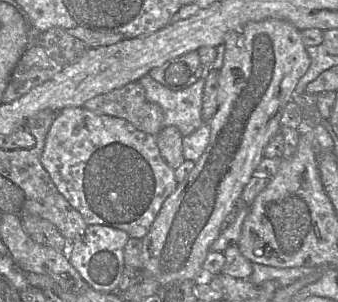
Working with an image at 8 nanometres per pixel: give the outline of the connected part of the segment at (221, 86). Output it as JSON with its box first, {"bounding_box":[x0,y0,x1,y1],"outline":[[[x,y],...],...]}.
{"bounding_box":[139,18,310,286],"outline":[[[269,18],[250,22],[240,30],[227,34],[224,45],[223,65],[218,79],[218,109],[209,122],[209,144],[195,162],[193,170],[164,201],[149,232],[141,239],[142,269],[139,273],[152,277],[161,286],[173,281],[201,278],[203,263],[211,244],[221,232],[222,221],[233,210],[244,187],[255,174],[264,148],[280,132],[284,108],[292,100],[299,79],[310,66],[301,31],[285,20]]]}

